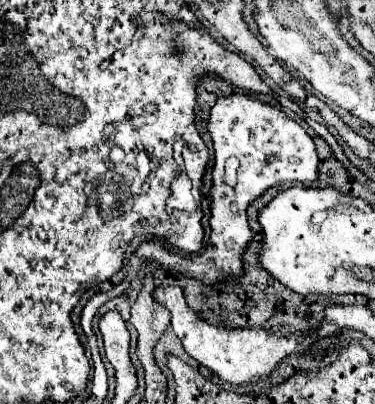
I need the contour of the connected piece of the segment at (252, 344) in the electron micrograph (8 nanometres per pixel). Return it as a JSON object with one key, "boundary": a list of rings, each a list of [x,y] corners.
{"boundary":[[[178,286],[170,288],[156,288],[154,290],[156,302],[160,302],[166,310],[172,314],[172,330],[182,340],[184,350],[198,360],[202,366],[206,366],[210,372],[218,374],[224,382],[230,384],[256,384],[258,378],[270,378],[272,372],[278,368],[282,360],[292,356],[298,346],[298,336],[276,336],[274,332],[262,330],[262,328],[220,328],[204,322],[194,314],[184,300],[184,294]]]}

